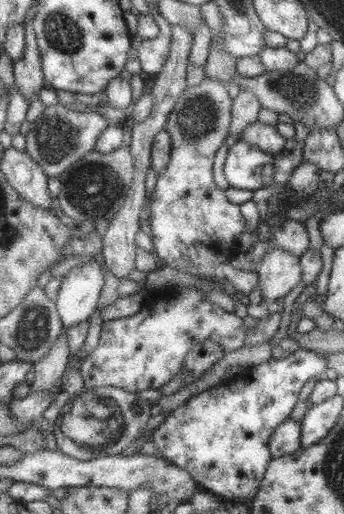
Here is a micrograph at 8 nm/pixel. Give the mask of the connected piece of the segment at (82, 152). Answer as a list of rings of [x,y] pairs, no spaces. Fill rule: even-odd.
[[[61,104],[46,107],[43,114],[30,123],[30,130],[25,135],[25,152],[43,167],[49,177],[59,177],[77,161],[96,151],[98,140],[109,125],[109,119],[101,113],[73,111]]]

